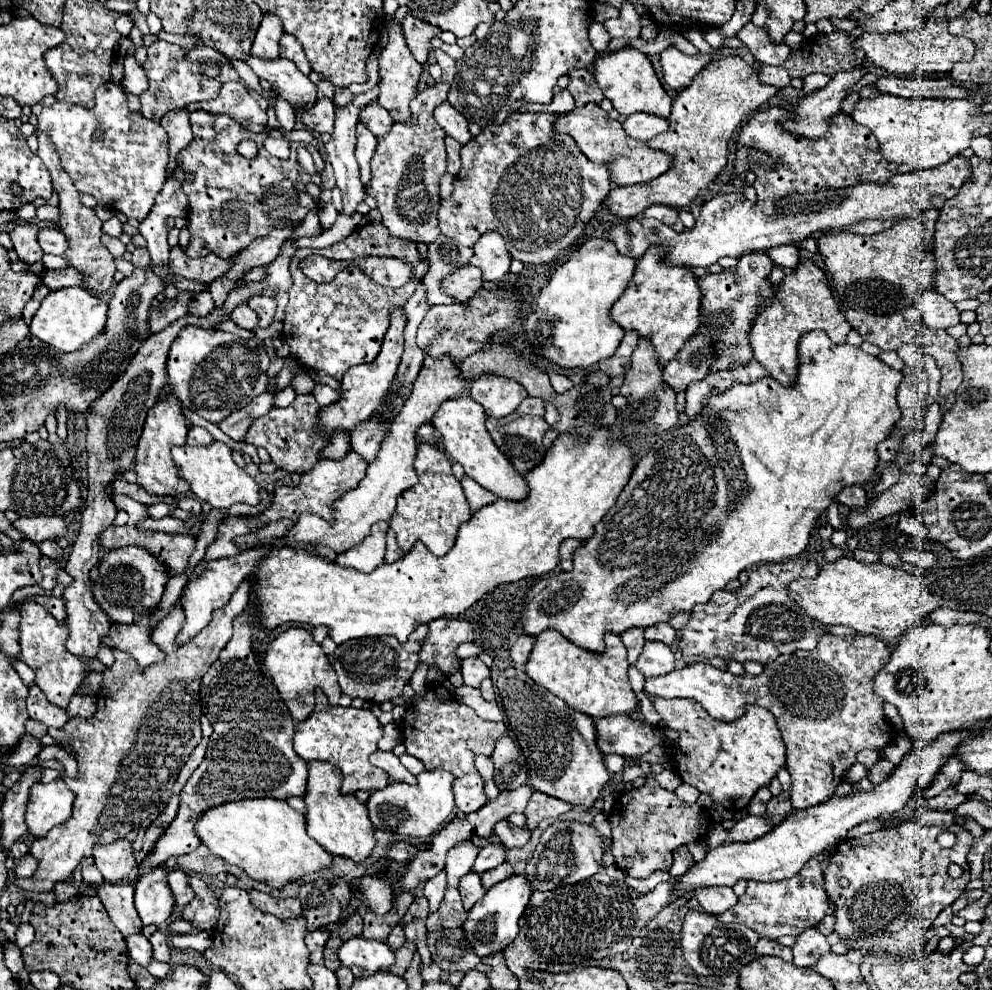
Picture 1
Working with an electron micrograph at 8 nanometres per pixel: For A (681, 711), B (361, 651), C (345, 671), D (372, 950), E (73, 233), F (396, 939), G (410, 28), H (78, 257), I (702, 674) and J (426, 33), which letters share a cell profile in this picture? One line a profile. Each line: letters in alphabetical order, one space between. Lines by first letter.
A
B C
D
E H
F
G J
I

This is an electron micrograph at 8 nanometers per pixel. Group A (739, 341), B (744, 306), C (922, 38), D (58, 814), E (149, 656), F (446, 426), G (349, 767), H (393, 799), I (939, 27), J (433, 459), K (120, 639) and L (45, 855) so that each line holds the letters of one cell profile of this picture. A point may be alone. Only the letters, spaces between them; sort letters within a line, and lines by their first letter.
A B
C I
D
E K
F
G
H
J
L

